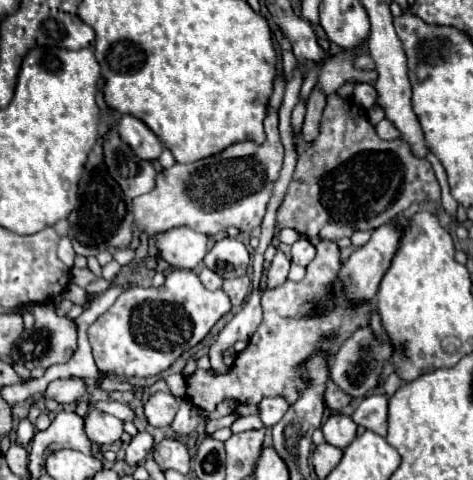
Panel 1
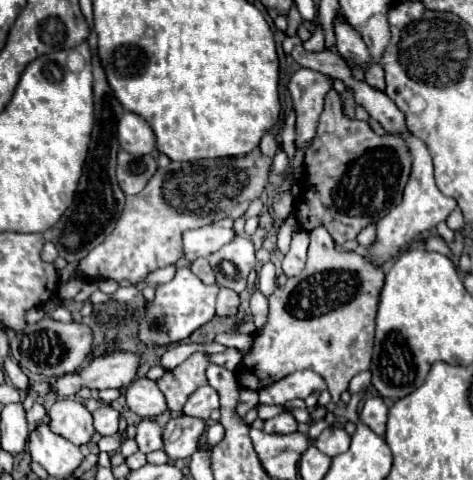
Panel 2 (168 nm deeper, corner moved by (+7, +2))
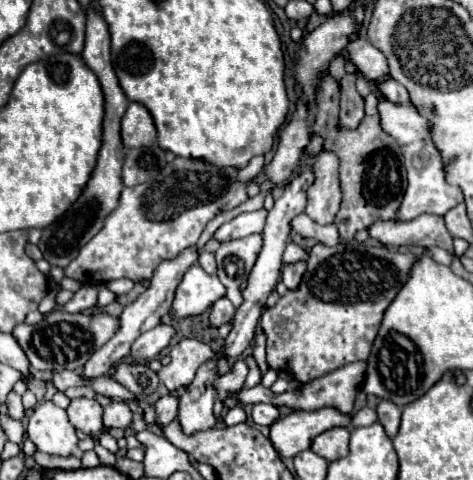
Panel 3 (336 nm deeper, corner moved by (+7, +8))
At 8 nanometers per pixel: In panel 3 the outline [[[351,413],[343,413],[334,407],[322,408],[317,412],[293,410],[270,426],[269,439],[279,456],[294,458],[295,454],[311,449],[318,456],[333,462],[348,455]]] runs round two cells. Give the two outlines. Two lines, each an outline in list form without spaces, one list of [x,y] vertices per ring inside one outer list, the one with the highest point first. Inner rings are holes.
[[[334,407],[322,408],[317,412],[293,410],[291,414],[278,419],[270,426],[269,439],[279,456],[294,458],[295,454],[311,449],[312,441],[322,432],[337,426],[350,427],[350,421],[351,413],[343,413]]]
[[[345,426],[330,428],[316,436],[312,441],[311,450],[318,456],[333,462],[337,458],[348,455],[351,429]]]

